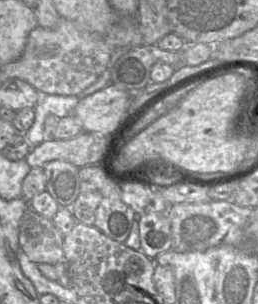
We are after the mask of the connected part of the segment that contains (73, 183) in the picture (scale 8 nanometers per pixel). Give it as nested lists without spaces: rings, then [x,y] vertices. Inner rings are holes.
[[[54,160],[44,166],[46,191],[64,208],[71,208],[79,194],[79,167]]]

